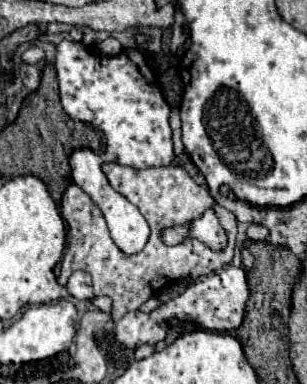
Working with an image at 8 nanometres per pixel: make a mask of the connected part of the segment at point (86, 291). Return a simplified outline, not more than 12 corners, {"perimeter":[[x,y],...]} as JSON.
{"perimeter":[[82,270],[72,272],[66,288],[78,300],[90,300],[92,280]]}

